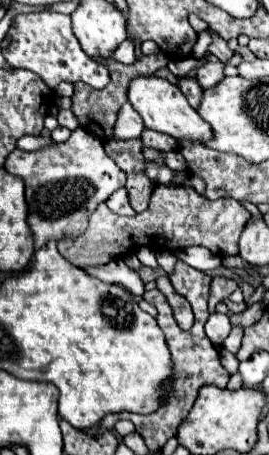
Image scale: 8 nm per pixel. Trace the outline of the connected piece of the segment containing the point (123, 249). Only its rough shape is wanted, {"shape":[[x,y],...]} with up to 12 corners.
{"shape":[[155,185],[149,209],[101,203],[59,253],[105,265],[139,247],[239,253],[249,211],[193,187]]}

